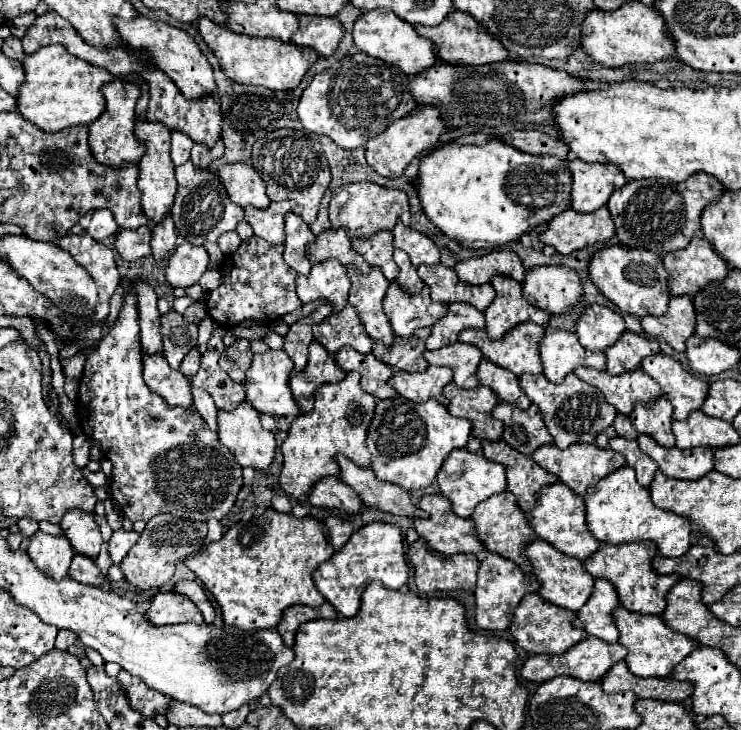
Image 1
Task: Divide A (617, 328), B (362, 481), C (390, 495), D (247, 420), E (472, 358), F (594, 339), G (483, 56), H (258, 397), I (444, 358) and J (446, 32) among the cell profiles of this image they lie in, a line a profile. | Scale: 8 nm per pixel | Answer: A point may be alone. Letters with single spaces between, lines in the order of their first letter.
A F
B C
D
E I
G J
H

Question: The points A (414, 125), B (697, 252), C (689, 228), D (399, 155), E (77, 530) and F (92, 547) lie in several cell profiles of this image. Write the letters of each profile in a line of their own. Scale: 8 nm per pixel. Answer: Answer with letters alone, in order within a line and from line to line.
A D
B
C
E F

